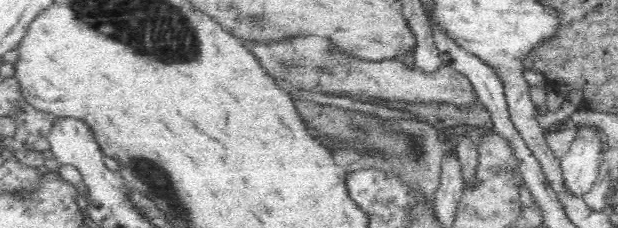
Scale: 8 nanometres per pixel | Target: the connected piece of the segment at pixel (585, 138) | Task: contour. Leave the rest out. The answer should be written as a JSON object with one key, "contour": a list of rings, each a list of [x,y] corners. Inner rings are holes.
{"contour":[[[582,123],[582,125],[578,125],[578,126],[580,126],[580,128],[577,131],[576,139],[574,139],[574,142],[571,144],[570,149],[568,149],[568,151],[566,151],[566,153],[564,153],[564,155],[562,155],[562,157],[561,157],[561,170],[562,170],[564,179],[565,179],[565,186],[567,187],[567,190],[570,193],[575,193],[576,195],[583,196],[584,194],[588,193],[588,191],[590,191],[590,189],[592,189],[592,185],[594,185],[594,183],[596,183],[596,179],[599,174],[599,167],[601,164],[600,151],[602,151],[602,139],[600,139],[600,135],[598,135],[598,133],[596,133],[596,131],[594,131],[594,129],[590,129],[590,126],[597,126],[597,125],[591,125],[591,123]]]}

